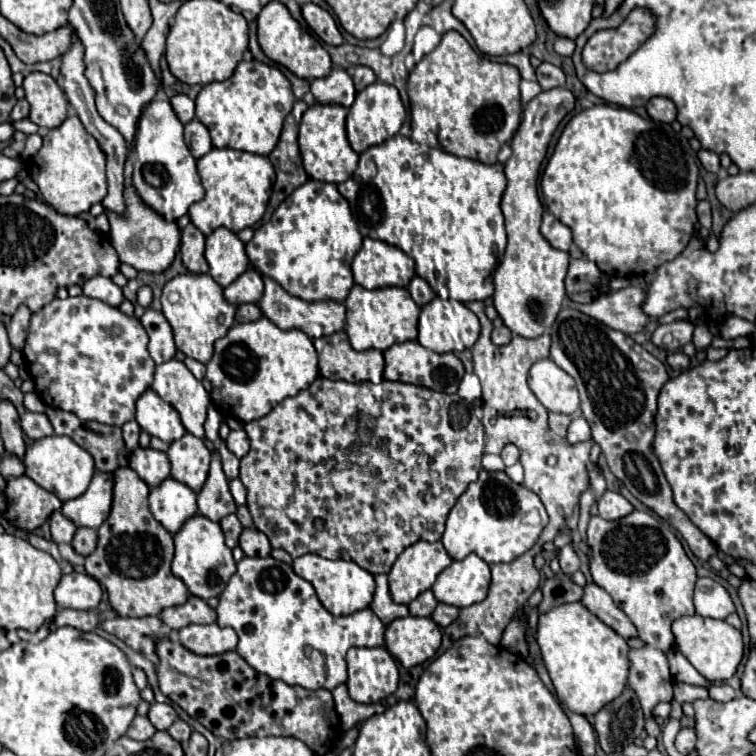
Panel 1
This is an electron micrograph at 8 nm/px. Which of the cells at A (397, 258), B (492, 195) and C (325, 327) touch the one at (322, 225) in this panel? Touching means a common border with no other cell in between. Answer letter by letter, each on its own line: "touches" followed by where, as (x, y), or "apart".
A: touches (353, 260)
B: touches (350, 210)
C: touches (298, 297)

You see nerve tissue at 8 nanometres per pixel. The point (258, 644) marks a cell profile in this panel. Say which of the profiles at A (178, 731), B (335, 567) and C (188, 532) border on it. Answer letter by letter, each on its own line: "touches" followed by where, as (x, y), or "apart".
A: apart
B: touches (319, 598)
C: touches (229, 580)

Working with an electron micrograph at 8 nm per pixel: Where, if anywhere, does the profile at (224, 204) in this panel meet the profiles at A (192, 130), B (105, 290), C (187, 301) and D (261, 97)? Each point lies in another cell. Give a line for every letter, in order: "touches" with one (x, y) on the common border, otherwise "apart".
A: touches (205, 154)
B: apart
C: apart
D: touches (240, 150)

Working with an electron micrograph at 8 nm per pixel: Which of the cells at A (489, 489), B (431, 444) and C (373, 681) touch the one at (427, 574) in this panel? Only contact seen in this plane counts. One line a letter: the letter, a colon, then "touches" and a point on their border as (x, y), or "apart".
A: touches (446, 551)
B: touches (410, 545)
C: apart

